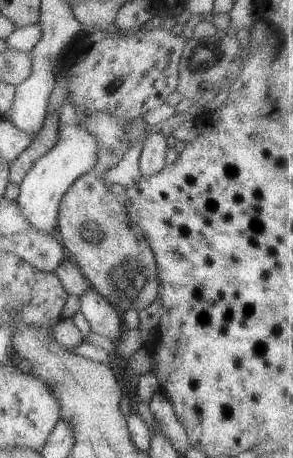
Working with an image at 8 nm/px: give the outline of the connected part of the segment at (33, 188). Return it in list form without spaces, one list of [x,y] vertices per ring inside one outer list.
[[[65,99],[58,113],[58,130],[56,133],[56,143],[42,153],[34,161],[34,165],[28,170],[19,185],[19,195],[17,203],[24,219],[36,231],[40,233],[50,233],[56,235],[56,219],[59,210],[60,199],[68,191],[80,175],[92,171],[98,159],[98,143],[84,125],[80,125],[80,117],[76,115],[72,103]]]

